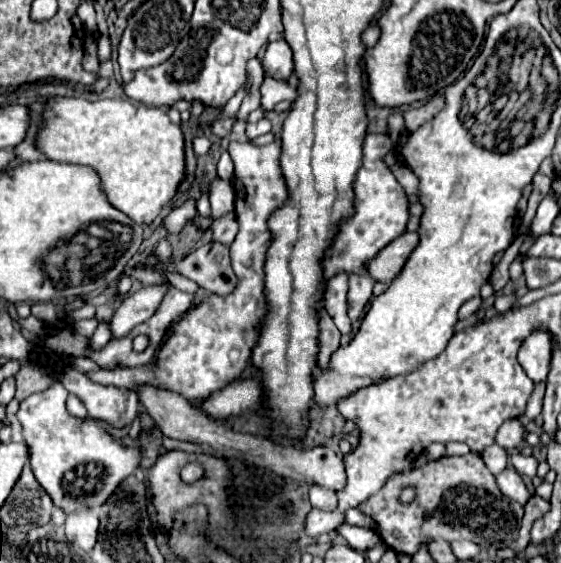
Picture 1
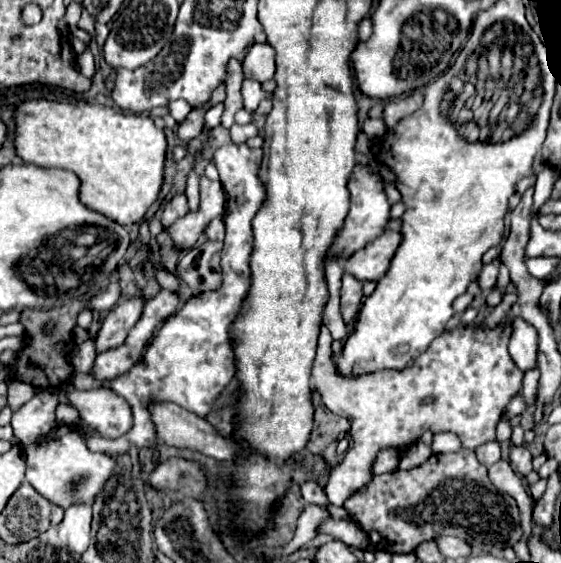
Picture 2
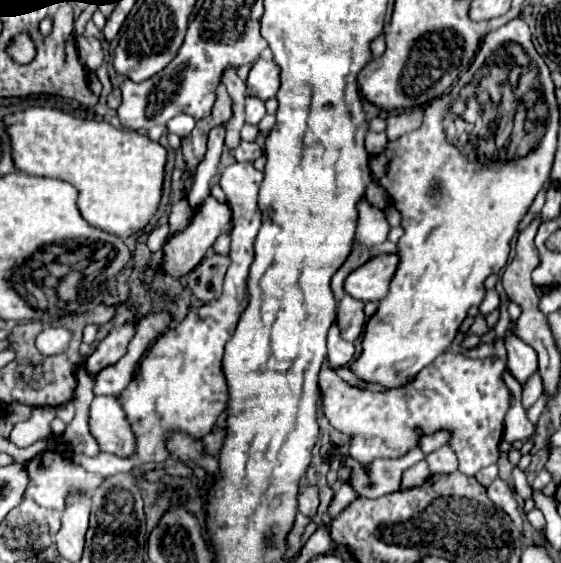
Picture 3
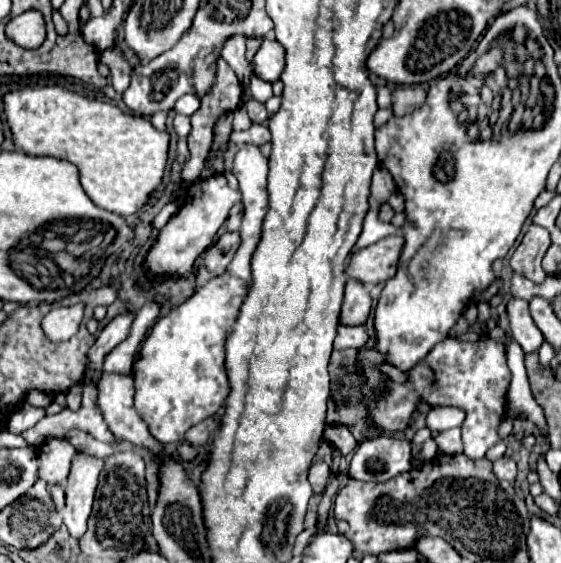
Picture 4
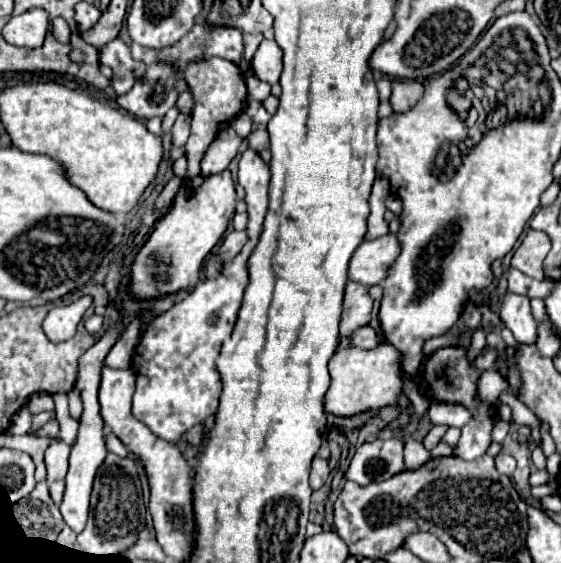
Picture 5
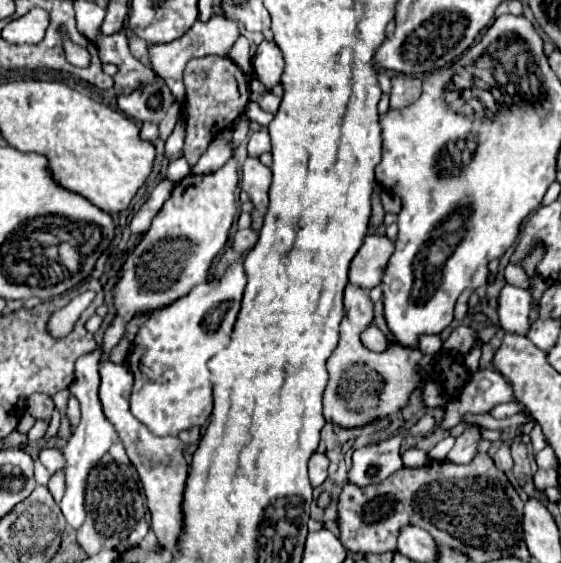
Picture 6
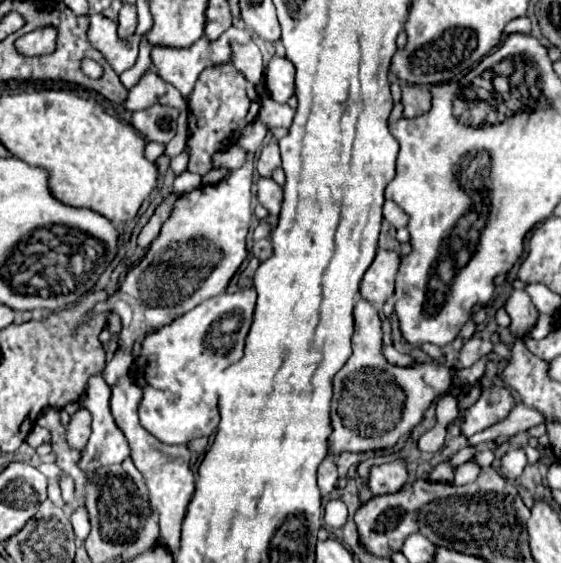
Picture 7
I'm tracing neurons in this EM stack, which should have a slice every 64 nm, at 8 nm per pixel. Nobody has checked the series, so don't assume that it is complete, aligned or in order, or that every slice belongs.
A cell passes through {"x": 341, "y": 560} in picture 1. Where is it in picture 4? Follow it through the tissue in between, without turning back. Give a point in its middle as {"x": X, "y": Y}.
{"x": 326, "y": 559}

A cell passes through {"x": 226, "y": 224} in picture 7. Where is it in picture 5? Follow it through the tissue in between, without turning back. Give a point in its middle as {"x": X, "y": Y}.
{"x": 172, "y": 260}

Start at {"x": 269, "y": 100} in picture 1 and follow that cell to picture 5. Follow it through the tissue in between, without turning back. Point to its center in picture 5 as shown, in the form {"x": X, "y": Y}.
{"x": 260, "y": 91}

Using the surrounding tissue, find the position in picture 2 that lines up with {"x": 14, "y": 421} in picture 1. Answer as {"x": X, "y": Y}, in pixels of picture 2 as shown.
{"x": 8, "y": 428}

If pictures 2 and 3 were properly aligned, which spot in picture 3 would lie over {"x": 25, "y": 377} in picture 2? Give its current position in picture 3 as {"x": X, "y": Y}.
{"x": 25, "y": 389}

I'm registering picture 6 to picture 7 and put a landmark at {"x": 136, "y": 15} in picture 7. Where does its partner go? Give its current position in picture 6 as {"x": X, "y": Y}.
{"x": 124, "y": 2}

